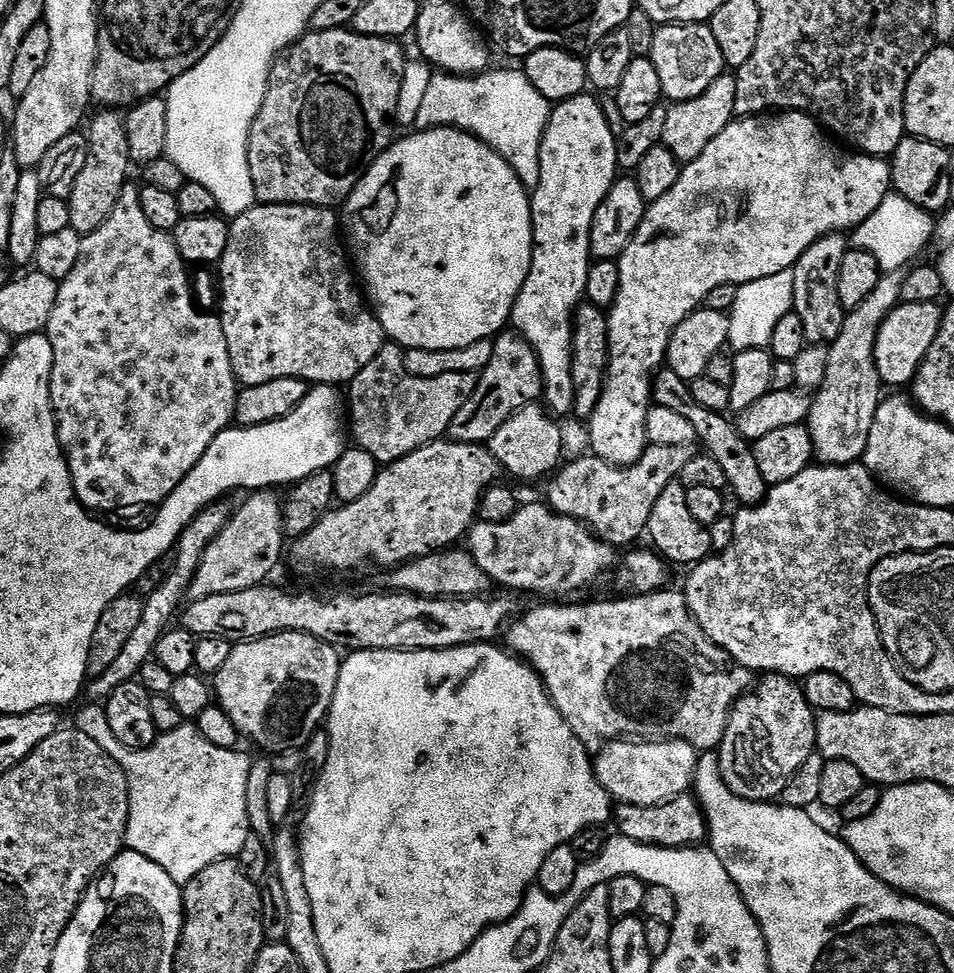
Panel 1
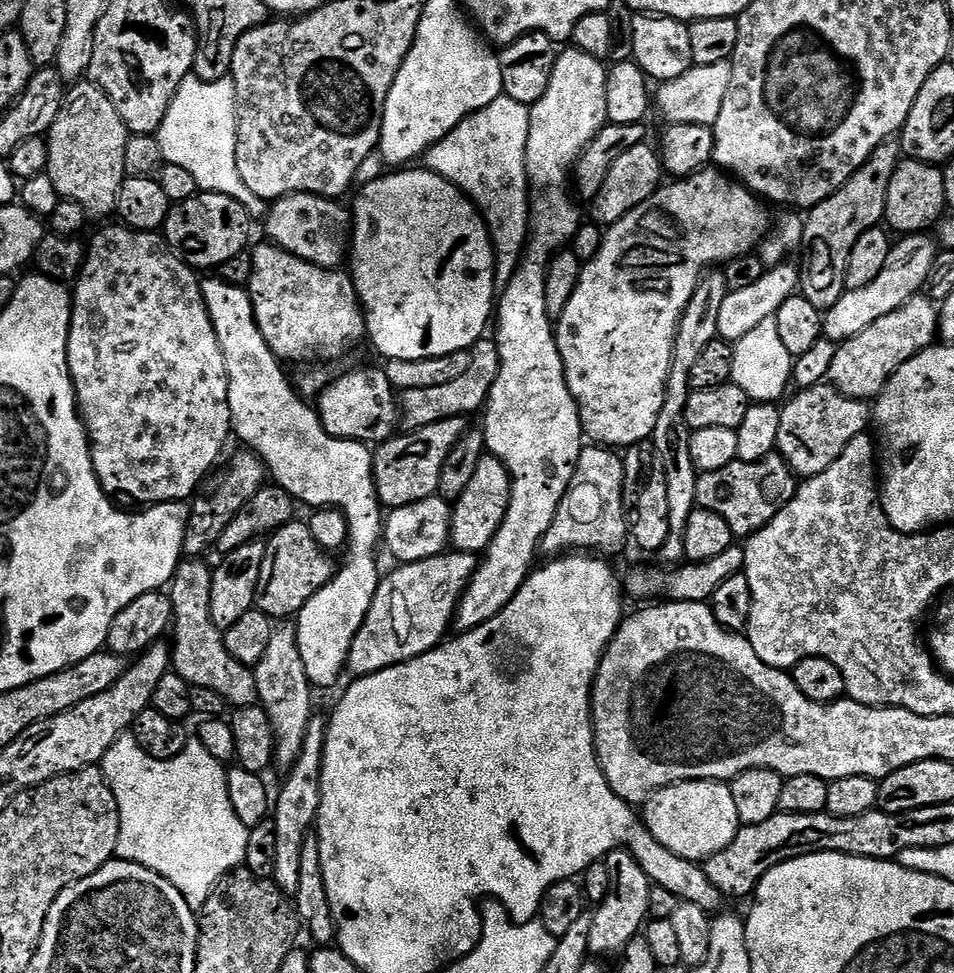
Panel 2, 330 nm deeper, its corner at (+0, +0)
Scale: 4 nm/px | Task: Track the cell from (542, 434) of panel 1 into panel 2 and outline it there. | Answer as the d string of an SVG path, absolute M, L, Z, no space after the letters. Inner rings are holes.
M486 454L478 462L478 470L474 470L474 479L462 490L462 494L451 505L452 522L450 525L450 544L455 551L483 553L490 546L494 534L502 526L506 518L506 510L512 497L512 480L504 468L504 464L494 455Z

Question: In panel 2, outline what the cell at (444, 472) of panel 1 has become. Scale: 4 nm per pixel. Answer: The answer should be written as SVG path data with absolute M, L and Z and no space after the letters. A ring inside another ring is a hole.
M307 523L283 524L271 533L266 544L266 558L258 574L256 609L273 618L292 618L333 578L334 563L327 551L314 542Z

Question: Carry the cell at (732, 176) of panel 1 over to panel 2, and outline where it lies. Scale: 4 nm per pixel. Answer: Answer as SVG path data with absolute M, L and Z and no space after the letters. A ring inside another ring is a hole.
M715 167L668 183L605 231L598 254L581 267L578 286L554 324L558 354L562 354L566 382L578 406L584 435L613 450L643 445L651 437L658 414L662 414L678 326L686 302L694 296L694 286L705 272L749 255L768 228L768 212L761 197Z

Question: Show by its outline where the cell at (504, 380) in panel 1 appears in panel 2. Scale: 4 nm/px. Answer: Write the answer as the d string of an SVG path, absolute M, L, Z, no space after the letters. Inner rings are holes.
M448 416L424 428L397 434L379 445L372 458L372 473L381 505L391 510L410 506L410 502L422 502L422 498L437 495L442 462L446 462L446 454L450 454L450 450L460 441L465 431L465 417Z

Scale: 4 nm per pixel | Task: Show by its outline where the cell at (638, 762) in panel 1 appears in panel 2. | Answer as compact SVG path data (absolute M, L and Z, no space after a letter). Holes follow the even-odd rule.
M687 780L666 786L644 801L642 805L642 823L658 843L683 860L703 862L709 860L718 850L726 850L730 842L739 834L742 827L738 810L734 803L731 783L722 780Z

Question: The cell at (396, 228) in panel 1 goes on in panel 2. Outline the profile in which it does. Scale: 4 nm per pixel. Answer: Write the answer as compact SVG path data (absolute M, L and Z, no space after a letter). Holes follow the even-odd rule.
M396 170L393 174L386 174L381 180L370 182L367 186L359 189L360 197L356 205L350 208L351 231L350 231L350 262L352 268L350 275L356 283L356 292L360 295L360 306L364 310L364 327L367 339L384 355L385 361L390 360L425 360L426 358L438 358L455 352L467 352L473 344L489 331L489 321L494 316L494 301L498 296L496 283L496 262L492 240L488 237L488 227L484 224L484 217L476 211L476 205L471 203L467 196L455 188L453 184L443 180L441 176L435 176L427 170L420 172L408 172L412 170Z

